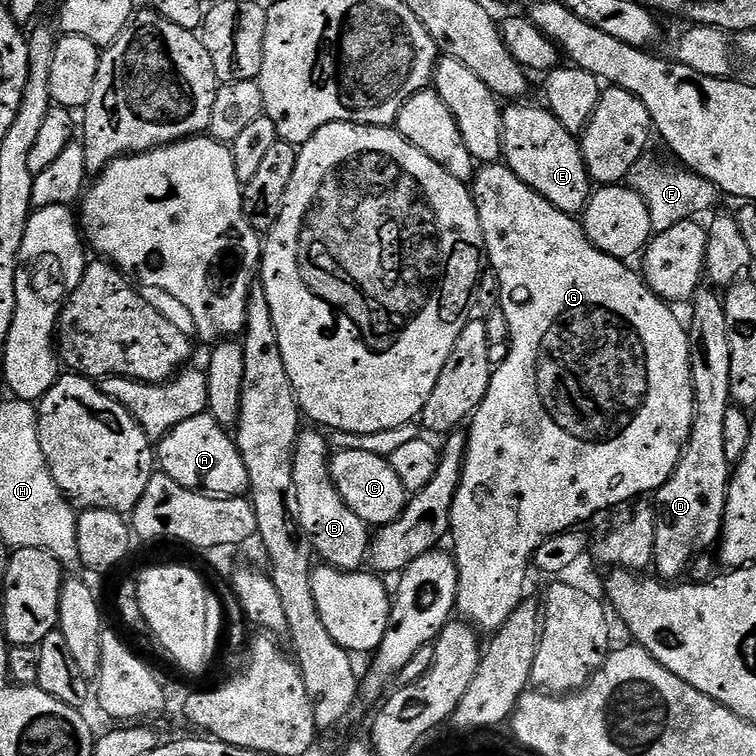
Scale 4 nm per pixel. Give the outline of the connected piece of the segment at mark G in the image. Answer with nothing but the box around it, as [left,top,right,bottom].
[450,162,694,630]

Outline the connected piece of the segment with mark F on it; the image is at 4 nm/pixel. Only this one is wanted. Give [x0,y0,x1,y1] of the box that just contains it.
[626,154,722,233]

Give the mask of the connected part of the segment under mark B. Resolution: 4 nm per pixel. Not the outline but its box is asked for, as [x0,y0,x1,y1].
[294,431,370,570]

